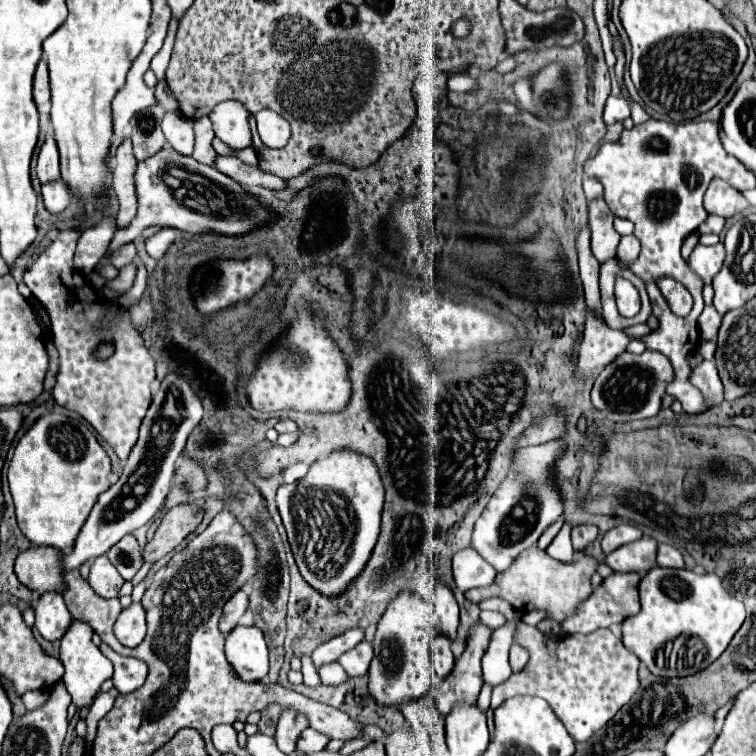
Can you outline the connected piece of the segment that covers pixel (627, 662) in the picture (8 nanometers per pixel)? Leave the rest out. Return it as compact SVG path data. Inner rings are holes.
M520 625L516 643L530 651L530 661L520 673L500 683L492 691L492 709L514 695L536 695L548 701L556 717L564 723L574 741L586 741L604 727L624 703L636 693L638 657L628 651L610 629L598 629L590 635L568 635L564 639L550 639L530 625Z

